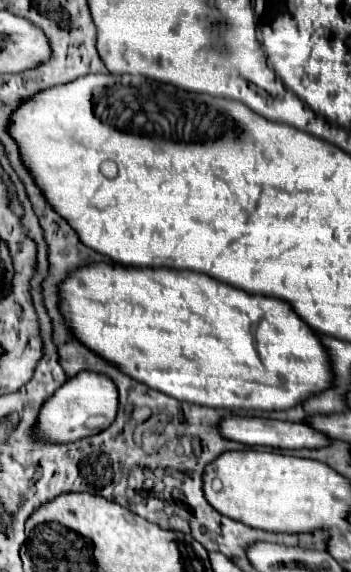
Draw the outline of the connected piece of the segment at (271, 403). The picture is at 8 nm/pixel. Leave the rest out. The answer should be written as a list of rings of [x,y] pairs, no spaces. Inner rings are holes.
[[[85,264],[79,266],[75,272],[69,272],[69,278],[65,278],[59,284],[59,298],[61,298],[61,314],[65,318],[65,324],[81,342],[89,346],[89,350],[101,354],[107,358],[107,362],[113,362],[123,374],[129,374],[131,378],[137,378],[137,382],[145,382],[153,390],[161,390],[163,394],[169,394],[183,402],[193,402],[201,406],[211,408],[237,408],[237,410],[287,410],[291,406],[301,404],[307,396],[321,392],[331,386],[333,374],[329,356],[321,344],[321,340],[315,336],[315,332],[293,312],[293,308],[277,298],[271,296],[259,296],[259,294],[247,294],[243,290],[237,290],[225,282],[219,282],[211,276],[199,274],[199,272],[181,272],[173,268],[133,268],[133,266],[121,266],[121,264]]]

